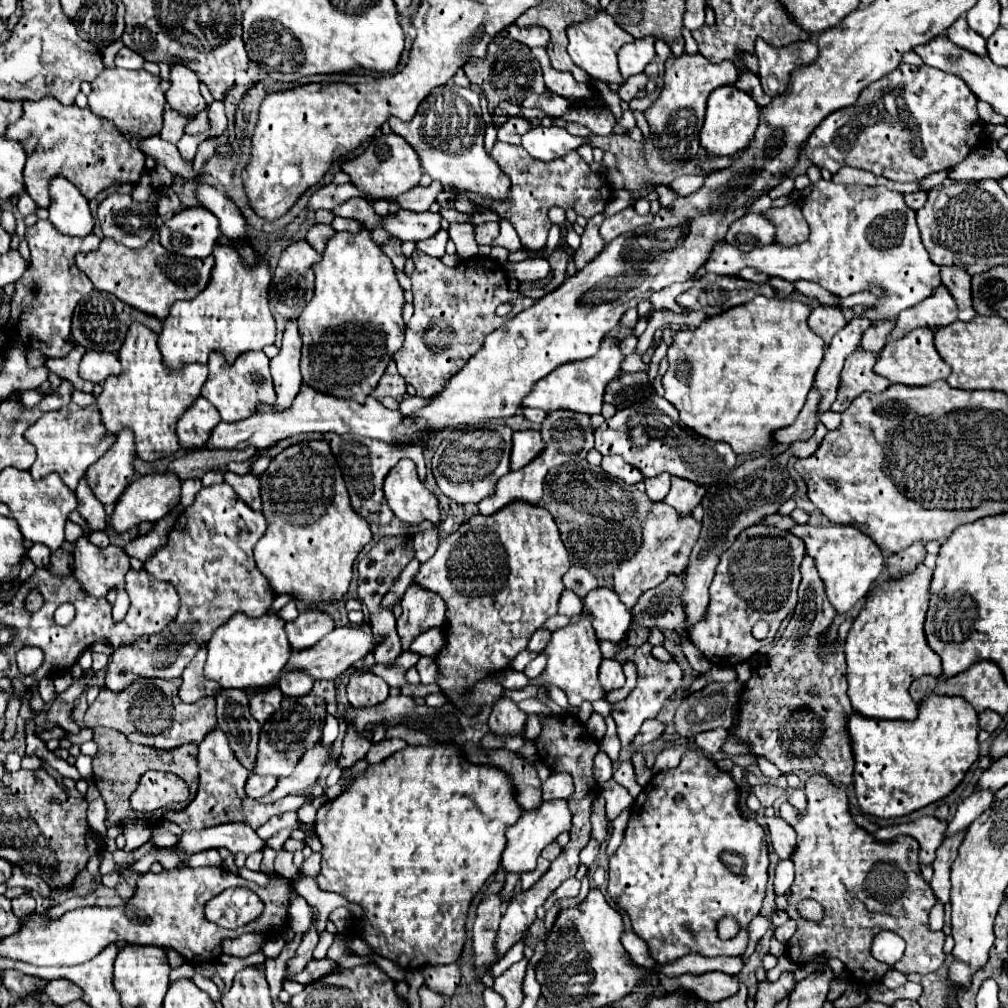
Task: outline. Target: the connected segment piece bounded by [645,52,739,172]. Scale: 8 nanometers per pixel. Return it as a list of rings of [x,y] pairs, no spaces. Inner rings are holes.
[[[681,54],[671,56],[665,64],[663,88],[657,100],[645,110],[645,118],[651,126],[651,140],[645,142],[645,158],[653,172],[671,172],[677,168],[681,160],[695,158],[699,152],[699,132],[705,118],[705,102],[707,96],[725,84],[735,84],[737,66],[729,60],[719,64],[711,64],[705,56],[697,54]]]

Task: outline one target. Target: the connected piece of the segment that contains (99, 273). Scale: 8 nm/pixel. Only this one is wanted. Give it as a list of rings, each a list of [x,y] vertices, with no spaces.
[[[103,238],[97,250],[85,254],[79,252],[75,256],[75,264],[83,274],[89,276],[97,290],[111,292],[113,296],[119,296],[119,300],[123,300],[125,304],[131,304],[141,312],[165,320],[175,300],[191,300],[207,286],[213,268],[213,256],[209,256],[207,260],[191,260],[167,252],[155,240],[149,240],[145,248],[133,250],[119,246],[111,238]]]

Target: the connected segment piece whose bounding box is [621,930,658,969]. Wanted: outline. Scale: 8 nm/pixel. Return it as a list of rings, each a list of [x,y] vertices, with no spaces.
[[[633,930],[623,932],[621,942],[623,942],[625,950],[629,952],[629,956],[631,956],[638,965],[648,969],[655,968],[656,965],[658,965],[650,956],[648,946],[645,946],[645,942],[643,942],[641,938],[637,938],[637,936],[635,936],[635,932],[633,932]]]

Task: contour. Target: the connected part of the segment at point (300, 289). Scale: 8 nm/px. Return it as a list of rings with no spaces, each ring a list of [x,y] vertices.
[[[297,240],[281,252],[279,264],[275,268],[275,276],[269,286],[269,300],[273,302],[279,316],[283,316],[287,320],[295,320],[301,314],[301,310],[309,304],[309,300],[313,296],[313,282],[315,282],[311,266],[319,260],[321,260],[321,254],[315,252],[305,240]]]

